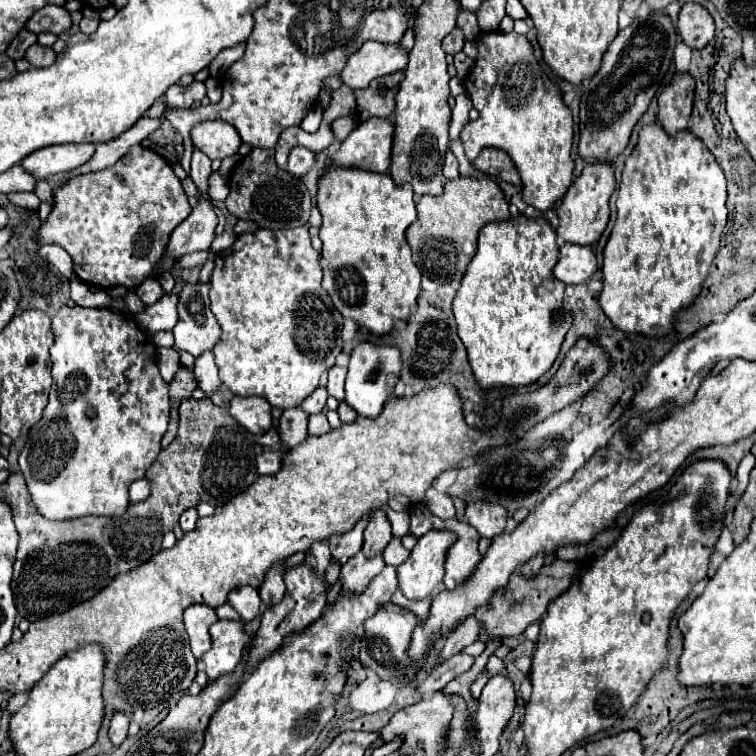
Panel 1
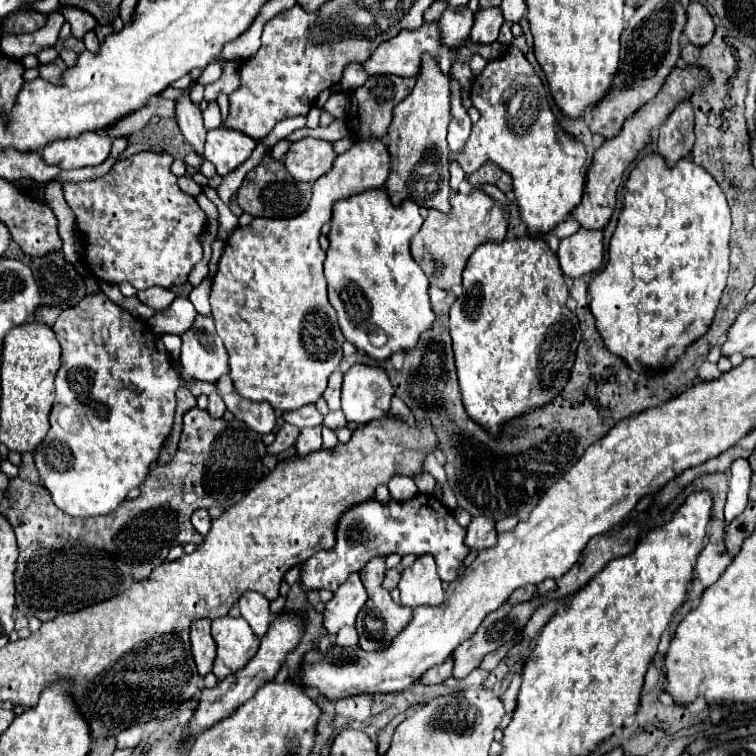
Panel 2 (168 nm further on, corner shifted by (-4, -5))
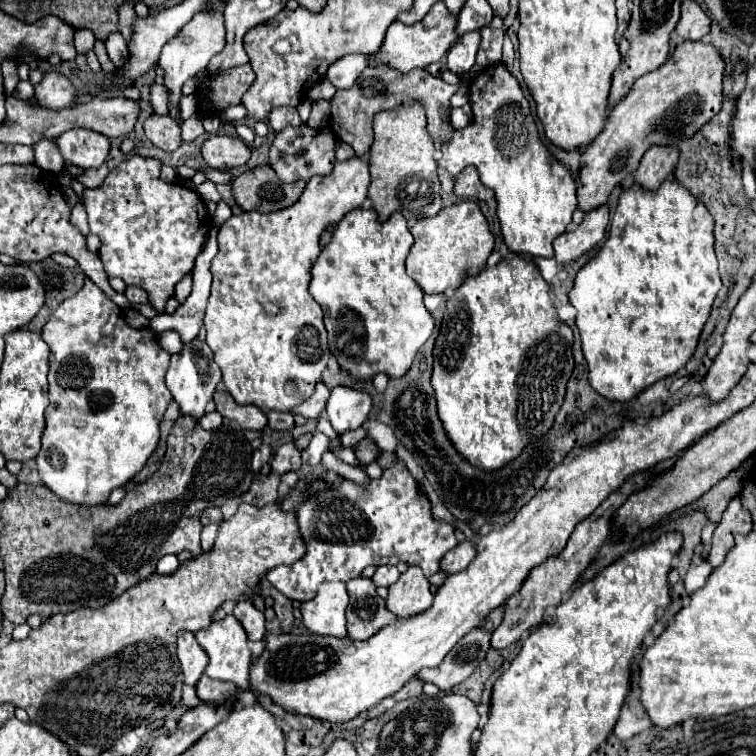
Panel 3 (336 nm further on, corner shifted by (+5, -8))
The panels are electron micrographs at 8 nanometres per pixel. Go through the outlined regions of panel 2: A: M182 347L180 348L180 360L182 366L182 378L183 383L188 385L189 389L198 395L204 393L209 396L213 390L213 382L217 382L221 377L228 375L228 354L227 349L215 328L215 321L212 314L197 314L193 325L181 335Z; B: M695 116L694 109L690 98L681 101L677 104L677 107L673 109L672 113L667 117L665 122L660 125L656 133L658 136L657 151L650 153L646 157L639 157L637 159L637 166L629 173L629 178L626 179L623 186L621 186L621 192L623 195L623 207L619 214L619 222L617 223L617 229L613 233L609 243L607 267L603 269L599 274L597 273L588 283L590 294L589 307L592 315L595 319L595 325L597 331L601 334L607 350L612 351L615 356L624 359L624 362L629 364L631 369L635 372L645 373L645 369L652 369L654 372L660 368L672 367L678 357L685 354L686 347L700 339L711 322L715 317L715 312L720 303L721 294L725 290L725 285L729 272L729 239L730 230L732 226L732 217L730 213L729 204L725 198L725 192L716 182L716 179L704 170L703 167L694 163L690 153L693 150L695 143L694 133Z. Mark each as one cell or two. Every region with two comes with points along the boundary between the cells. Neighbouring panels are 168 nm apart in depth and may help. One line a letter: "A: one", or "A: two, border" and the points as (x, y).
A: two, border (185, 382), (196, 378), (212, 383)
B: two, border (656, 153), (669, 165), (674, 164), (684, 156), (689, 156)

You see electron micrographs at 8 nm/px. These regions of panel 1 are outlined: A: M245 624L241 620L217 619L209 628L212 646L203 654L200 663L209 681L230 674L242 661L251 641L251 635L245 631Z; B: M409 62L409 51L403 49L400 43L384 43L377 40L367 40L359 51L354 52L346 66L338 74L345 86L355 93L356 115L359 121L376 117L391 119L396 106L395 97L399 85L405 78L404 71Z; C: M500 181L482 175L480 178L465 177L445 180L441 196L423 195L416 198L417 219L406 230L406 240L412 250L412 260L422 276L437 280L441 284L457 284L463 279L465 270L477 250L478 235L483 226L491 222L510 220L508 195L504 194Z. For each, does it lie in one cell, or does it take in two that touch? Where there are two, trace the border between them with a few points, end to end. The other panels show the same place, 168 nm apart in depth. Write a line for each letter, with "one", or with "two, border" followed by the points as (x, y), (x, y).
A: one
B: two, border (403, 71), (392, 71), (375, 77), (364, 87), (354, 91)
C: one

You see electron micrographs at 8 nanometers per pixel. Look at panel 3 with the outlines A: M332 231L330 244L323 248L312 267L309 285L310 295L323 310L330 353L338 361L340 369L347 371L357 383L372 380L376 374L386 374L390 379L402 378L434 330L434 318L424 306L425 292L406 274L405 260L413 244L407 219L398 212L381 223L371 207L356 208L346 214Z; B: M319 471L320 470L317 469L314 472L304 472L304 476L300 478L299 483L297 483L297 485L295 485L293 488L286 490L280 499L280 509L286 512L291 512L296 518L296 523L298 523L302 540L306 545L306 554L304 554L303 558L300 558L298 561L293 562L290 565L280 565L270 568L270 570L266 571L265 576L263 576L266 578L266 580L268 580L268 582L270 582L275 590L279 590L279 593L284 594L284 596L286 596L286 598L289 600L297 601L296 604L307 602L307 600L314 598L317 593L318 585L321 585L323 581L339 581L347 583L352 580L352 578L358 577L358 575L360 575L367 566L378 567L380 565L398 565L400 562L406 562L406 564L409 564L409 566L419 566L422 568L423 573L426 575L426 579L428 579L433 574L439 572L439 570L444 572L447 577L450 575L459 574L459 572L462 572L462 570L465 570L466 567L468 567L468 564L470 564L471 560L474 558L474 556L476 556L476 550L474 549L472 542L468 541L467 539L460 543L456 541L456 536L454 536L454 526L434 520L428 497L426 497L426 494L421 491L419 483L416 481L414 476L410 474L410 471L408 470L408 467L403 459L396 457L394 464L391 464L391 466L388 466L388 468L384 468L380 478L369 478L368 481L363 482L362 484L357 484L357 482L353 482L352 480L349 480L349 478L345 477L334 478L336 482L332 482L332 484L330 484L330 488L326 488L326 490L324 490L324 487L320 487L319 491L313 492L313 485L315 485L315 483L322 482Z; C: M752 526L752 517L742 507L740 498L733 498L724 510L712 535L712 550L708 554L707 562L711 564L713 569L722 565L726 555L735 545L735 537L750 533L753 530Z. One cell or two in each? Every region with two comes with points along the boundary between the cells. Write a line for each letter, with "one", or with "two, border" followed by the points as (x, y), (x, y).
A: one
B: two, border (459, 543), (440, 559), (440, 569)
C: one

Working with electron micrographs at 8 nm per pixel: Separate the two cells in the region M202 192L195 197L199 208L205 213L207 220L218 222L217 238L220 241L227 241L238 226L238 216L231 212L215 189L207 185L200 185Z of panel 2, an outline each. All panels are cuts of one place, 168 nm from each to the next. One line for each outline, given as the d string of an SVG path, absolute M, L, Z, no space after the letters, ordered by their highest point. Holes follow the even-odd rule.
M200 185L202 192L208 197L219 209L219 220L218 220L218 233L217 238L220 241L227 241L229 237L233 234L233 231L237 229L238 226L238 216L231 212L230 206L227 206L215 189L208 187L207 185Z
M201 192L195 200L197 200L199 208L202 209L203 213L205 213L207 220L217 221L219 220L219 209L215 206L215 204L206 197L205 193Z

